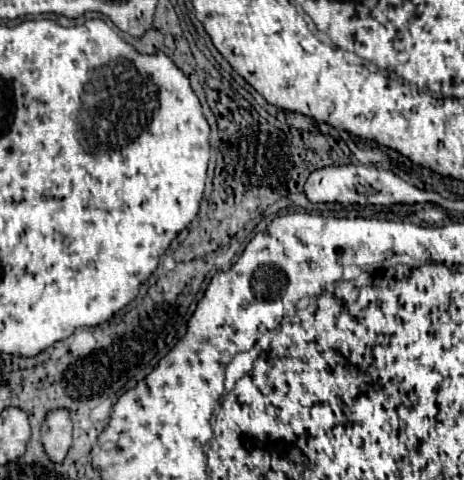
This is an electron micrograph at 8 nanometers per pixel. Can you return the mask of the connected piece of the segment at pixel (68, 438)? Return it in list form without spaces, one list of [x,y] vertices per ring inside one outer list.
[[[54,409],[42,423],[42,445],[54,463],[60,463],[72,445],[72,419],[66,409]]]

